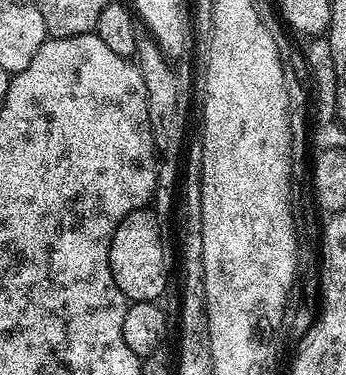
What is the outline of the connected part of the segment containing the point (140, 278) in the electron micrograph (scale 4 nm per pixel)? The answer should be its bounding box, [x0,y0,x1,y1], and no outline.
[110,207,166,301]

